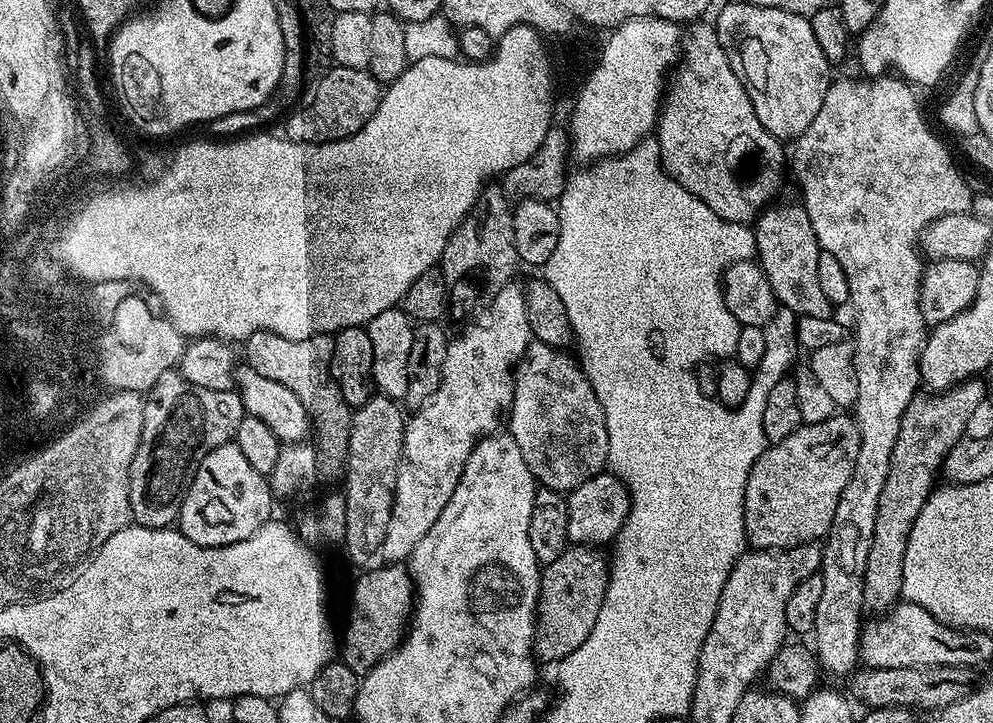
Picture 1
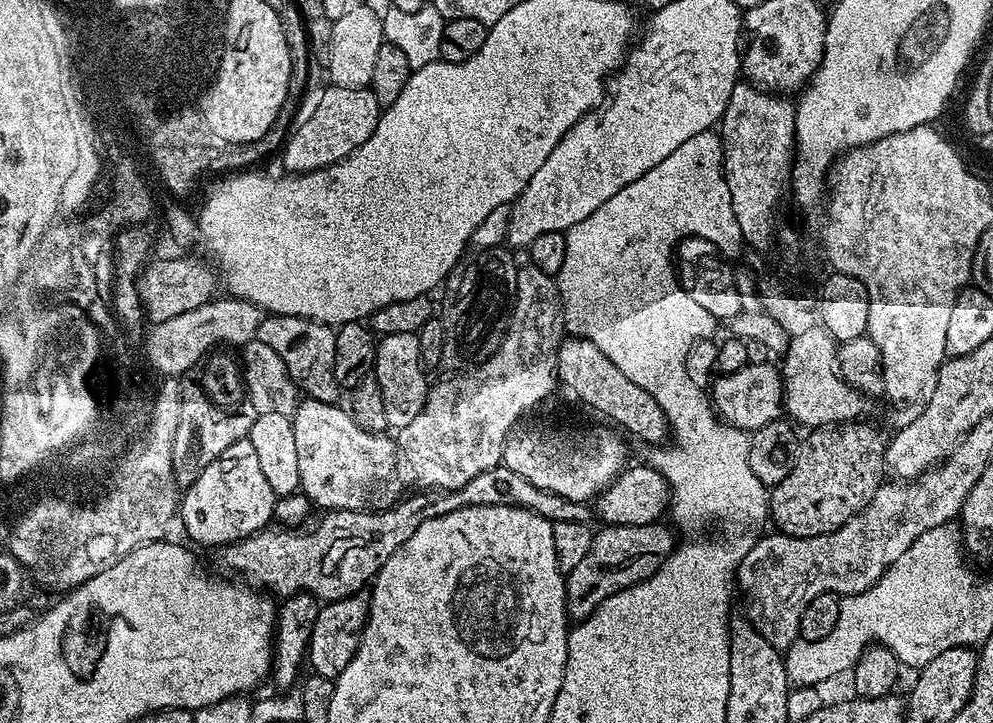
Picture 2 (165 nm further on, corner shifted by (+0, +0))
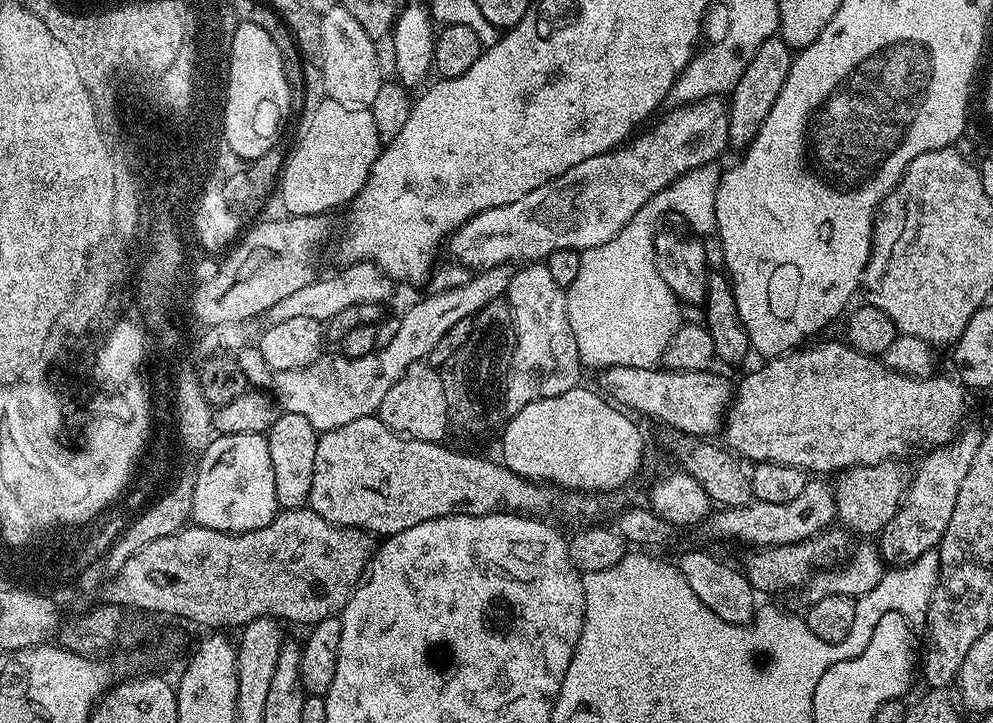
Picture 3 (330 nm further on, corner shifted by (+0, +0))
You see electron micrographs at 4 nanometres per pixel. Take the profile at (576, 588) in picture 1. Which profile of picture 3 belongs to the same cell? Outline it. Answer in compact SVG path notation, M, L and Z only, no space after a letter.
M812 478L807 481L805 489L798 498L790 502L764 502L753 499L746 505L733 508L721 507L713 511L706 521L708 532L720 540L737 540L752 548L769 548L784 546L803 540L811 540L833 523L836 517L836 493L833 485L824 478Z

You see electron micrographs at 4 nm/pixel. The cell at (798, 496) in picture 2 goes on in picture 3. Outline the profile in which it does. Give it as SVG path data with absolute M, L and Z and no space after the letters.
M900 458L883 460L870 466L845 468L834 480L836 493L836 517L852 532L873 532L879 534L894 518L904 501L904 494L910 483L910 468Z

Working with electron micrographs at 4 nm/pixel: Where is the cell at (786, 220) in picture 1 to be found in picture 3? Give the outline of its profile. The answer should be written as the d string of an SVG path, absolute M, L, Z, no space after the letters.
M775 35L758 46L754 58L750 58L750 66L742 70L742 78L738 78L727 101L728 142L733 149L747 148L748 143L756 137L756 131L760 129L762 122L766 122L766 114L770 114L770 106L774 106L774 98L778 98L778 93L786 82L786 74L790 74L793 55L793 49L788 47L788 43Z

